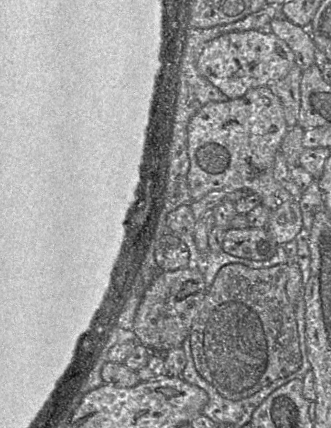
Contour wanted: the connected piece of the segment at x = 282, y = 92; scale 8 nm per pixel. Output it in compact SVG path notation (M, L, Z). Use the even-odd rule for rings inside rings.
M295 66L285 78L268 86L280 98L284 108L284 116L289 127L298 126L298 115L301 106L301 76L301 68Z

